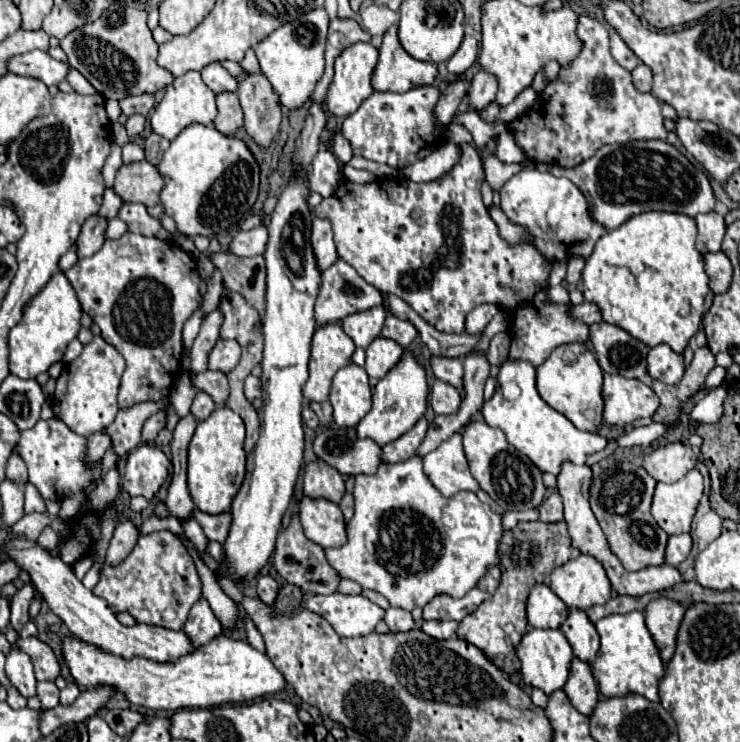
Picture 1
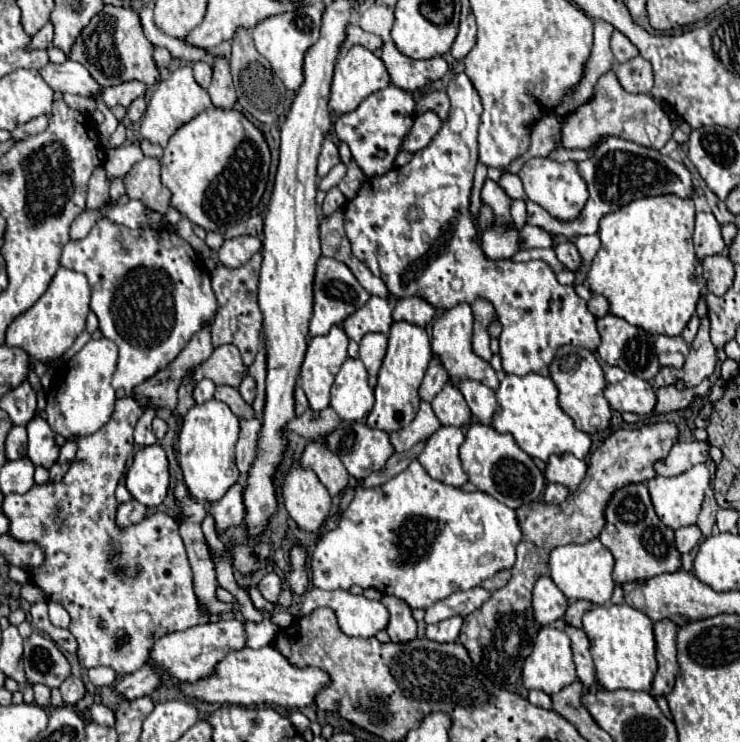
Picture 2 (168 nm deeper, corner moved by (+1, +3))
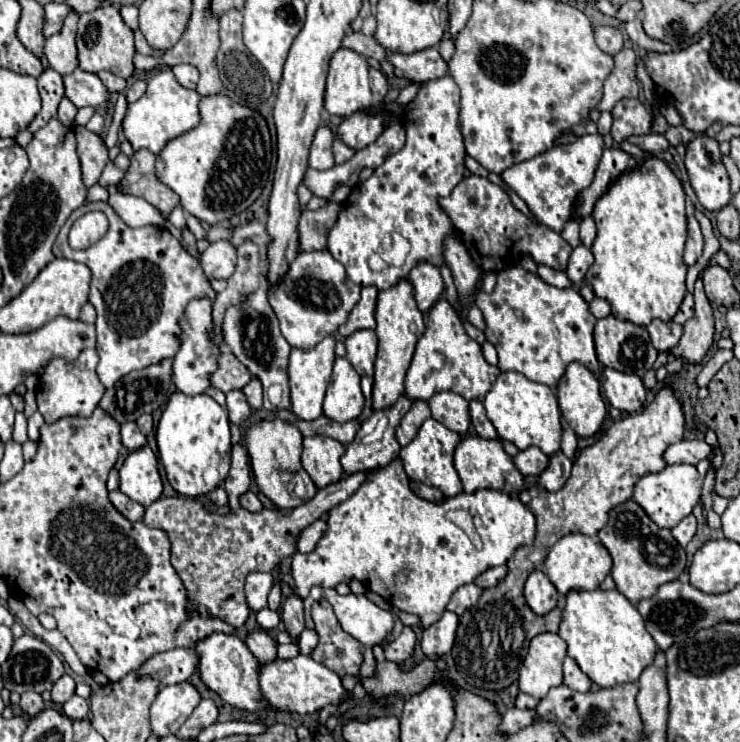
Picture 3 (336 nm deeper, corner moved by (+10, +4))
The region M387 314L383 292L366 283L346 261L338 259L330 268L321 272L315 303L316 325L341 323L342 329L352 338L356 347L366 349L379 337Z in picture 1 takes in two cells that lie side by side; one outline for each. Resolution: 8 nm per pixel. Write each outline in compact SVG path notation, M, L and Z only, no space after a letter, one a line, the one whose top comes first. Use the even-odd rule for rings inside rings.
M338 259L330 268L321 272L319 293L315 303L316 325L341 323L346 316L372 307L386 307L383 292L366 283L346 261Z
M372 307L346 316L341 321L341 326L357 348L366 349L379 337L387 314L386 307Z

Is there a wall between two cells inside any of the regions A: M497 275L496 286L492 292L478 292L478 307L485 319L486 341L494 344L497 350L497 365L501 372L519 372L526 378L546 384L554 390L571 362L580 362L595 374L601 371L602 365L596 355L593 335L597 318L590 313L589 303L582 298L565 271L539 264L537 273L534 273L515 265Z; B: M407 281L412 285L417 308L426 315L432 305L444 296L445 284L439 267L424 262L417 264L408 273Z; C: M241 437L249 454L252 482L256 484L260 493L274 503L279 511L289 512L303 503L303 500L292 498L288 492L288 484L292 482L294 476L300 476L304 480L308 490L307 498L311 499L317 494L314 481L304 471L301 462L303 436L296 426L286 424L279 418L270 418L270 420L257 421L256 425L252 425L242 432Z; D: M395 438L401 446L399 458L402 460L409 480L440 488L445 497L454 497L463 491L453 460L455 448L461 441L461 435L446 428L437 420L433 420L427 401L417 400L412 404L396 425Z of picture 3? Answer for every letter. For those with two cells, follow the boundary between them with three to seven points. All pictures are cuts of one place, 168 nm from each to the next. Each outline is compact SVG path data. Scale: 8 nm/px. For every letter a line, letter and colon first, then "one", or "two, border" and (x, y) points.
A: two, border (537, 272), (545, 281), (557, 287), (573, 286)
B: one
C: one
D: two, border (430, 417), (419, 426), (413, 438), (401, 447)

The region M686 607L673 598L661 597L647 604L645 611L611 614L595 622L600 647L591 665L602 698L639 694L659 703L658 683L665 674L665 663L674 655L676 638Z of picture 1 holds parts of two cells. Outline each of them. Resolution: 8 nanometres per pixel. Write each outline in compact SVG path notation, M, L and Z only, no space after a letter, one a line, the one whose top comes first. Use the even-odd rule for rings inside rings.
M673 598L653 599L645 608L645 622L662 661L667 663L674 655L676 638L686 607Z
M645 611L611 614L600 618L595 625L600 634L600 647L591 672L598 683L600 696L620 698L639 694L650 702L659 703L658 683L665 674L665 663L646 626Z

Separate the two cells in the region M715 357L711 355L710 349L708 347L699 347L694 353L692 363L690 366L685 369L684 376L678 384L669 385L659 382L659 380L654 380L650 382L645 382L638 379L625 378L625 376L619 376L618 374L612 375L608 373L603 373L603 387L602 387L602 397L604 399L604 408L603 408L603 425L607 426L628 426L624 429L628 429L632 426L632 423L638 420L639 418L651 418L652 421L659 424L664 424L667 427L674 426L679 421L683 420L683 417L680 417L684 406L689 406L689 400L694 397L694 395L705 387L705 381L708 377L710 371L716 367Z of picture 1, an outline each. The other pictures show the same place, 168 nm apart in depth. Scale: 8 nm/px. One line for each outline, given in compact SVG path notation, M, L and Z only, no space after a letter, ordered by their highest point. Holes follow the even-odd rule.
M699 347L694 353L692 363L685 369L684 376L678 384L669 385L650 381L652 390L658 395L660 407L652 416L652 421L664 424L667 427L674 426L683 420L680 417L684 406L689 406L689 400L705 387L705 381L710 371L716 367L715 357L711 355L708 347Z
M603 373L602 397L604 399L603 425L606 428L607 426L628 426L624 428L628 429L639 418L652 418L660 407L660 400L652 390L650 382L625 378L618 374Z

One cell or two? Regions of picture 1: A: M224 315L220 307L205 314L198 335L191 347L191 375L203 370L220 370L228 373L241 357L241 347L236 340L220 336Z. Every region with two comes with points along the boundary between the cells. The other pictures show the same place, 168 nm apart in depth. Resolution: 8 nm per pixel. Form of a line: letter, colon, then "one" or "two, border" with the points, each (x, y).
A: two, border (221, 337), (207, 354), (208, 368)

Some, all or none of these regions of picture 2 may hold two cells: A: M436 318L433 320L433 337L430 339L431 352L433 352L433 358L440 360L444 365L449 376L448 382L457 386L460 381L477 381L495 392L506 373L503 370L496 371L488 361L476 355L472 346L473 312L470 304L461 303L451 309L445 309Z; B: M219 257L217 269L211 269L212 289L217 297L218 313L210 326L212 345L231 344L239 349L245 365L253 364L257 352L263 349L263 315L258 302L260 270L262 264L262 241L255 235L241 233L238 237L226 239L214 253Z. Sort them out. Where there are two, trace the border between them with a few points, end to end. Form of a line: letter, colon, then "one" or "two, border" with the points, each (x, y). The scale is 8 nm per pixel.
A: one
B: two, border (261, 250), (255, 252), (242, 265), (234, 268), (217, 263)

